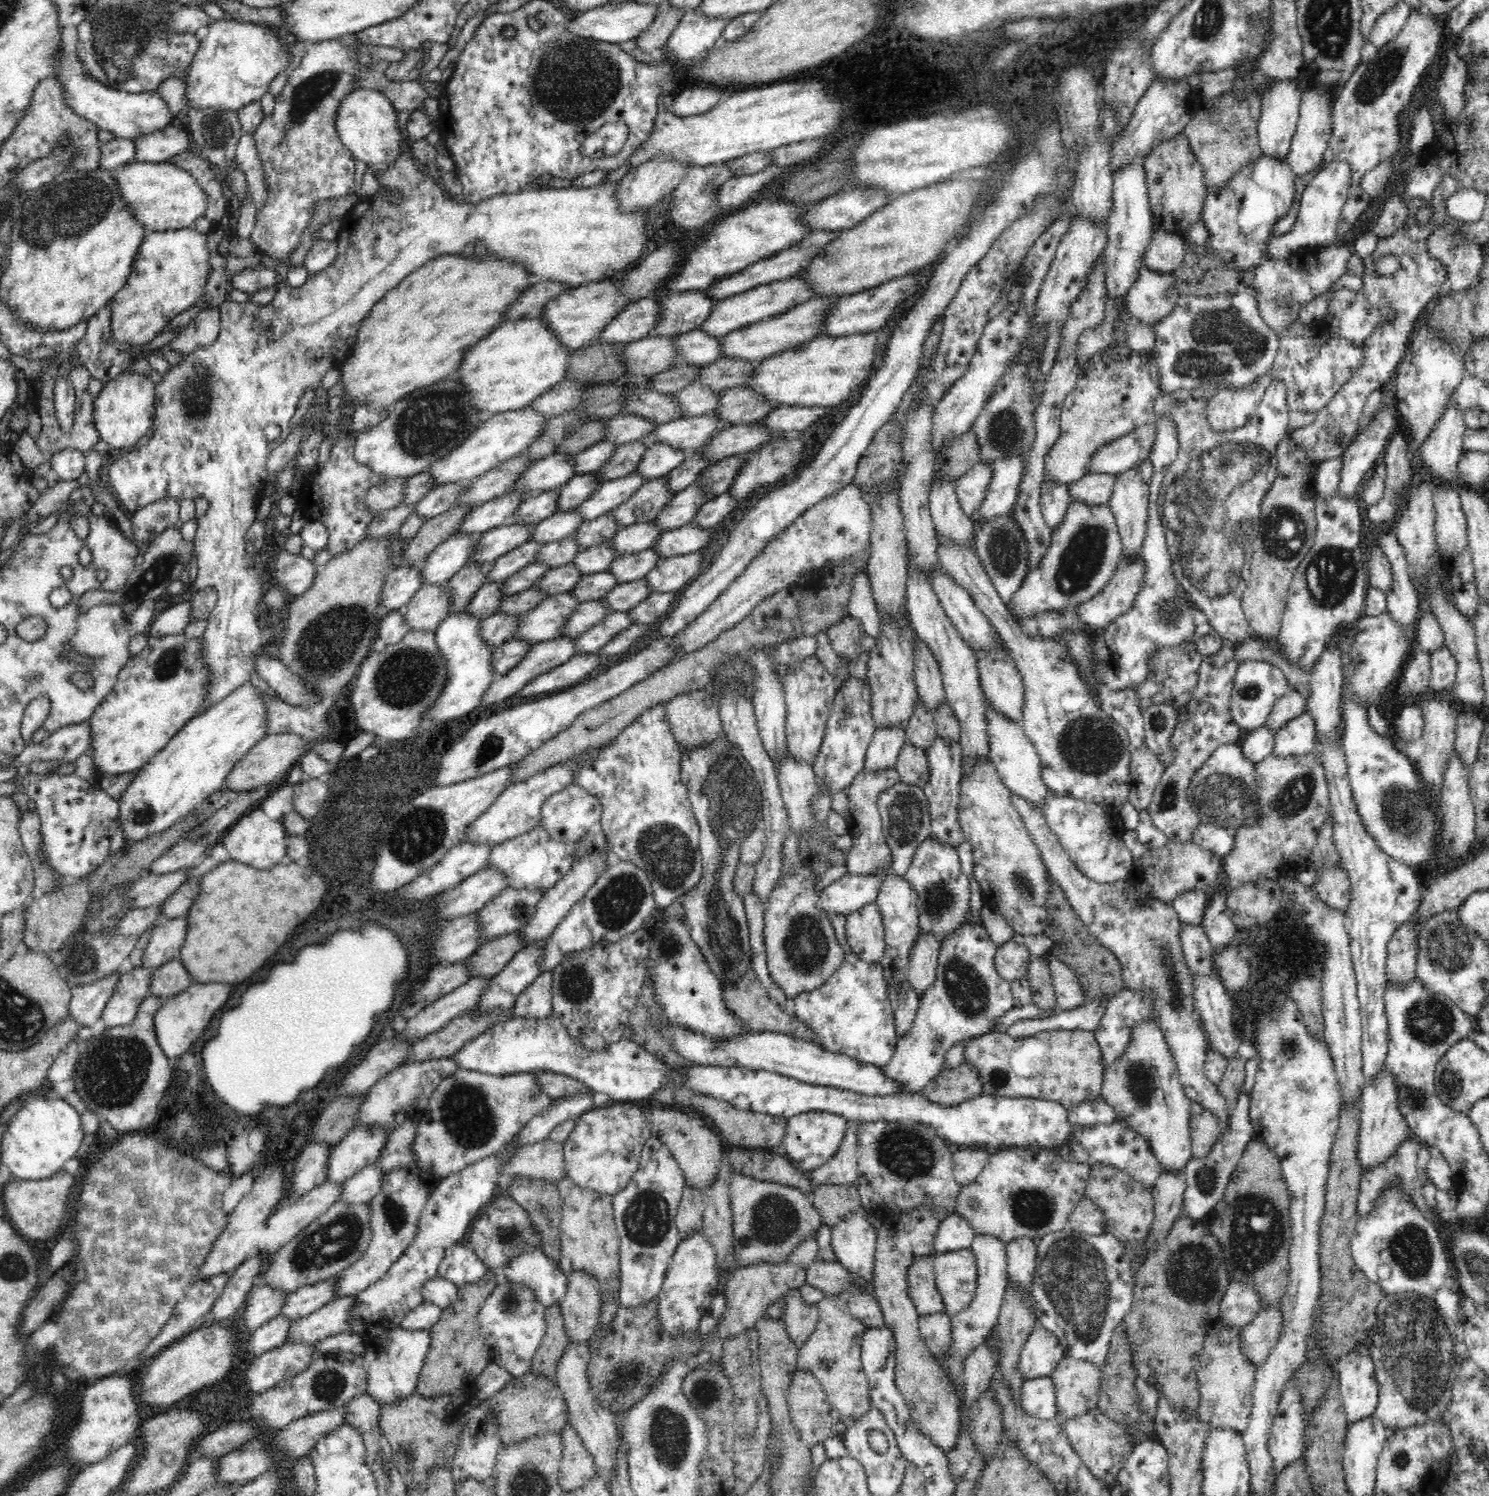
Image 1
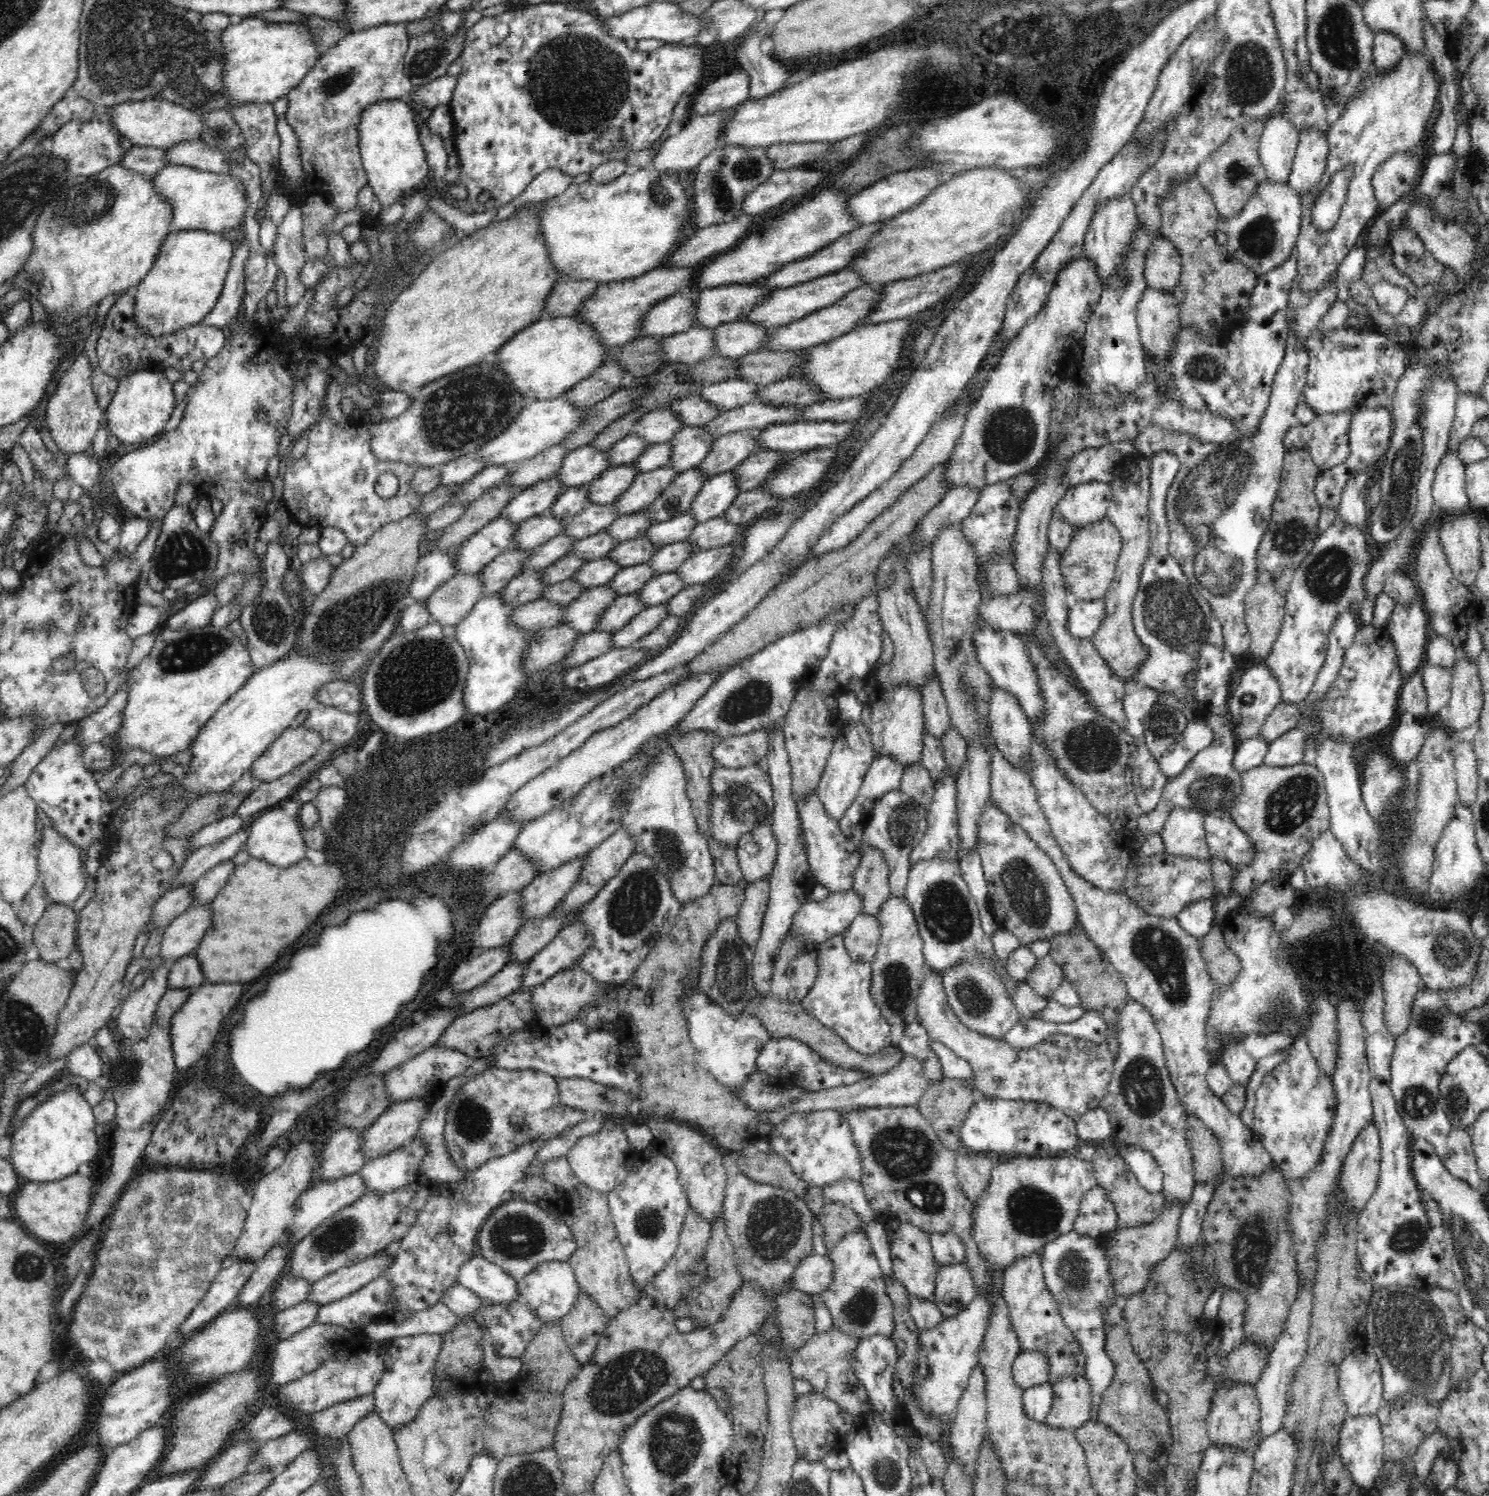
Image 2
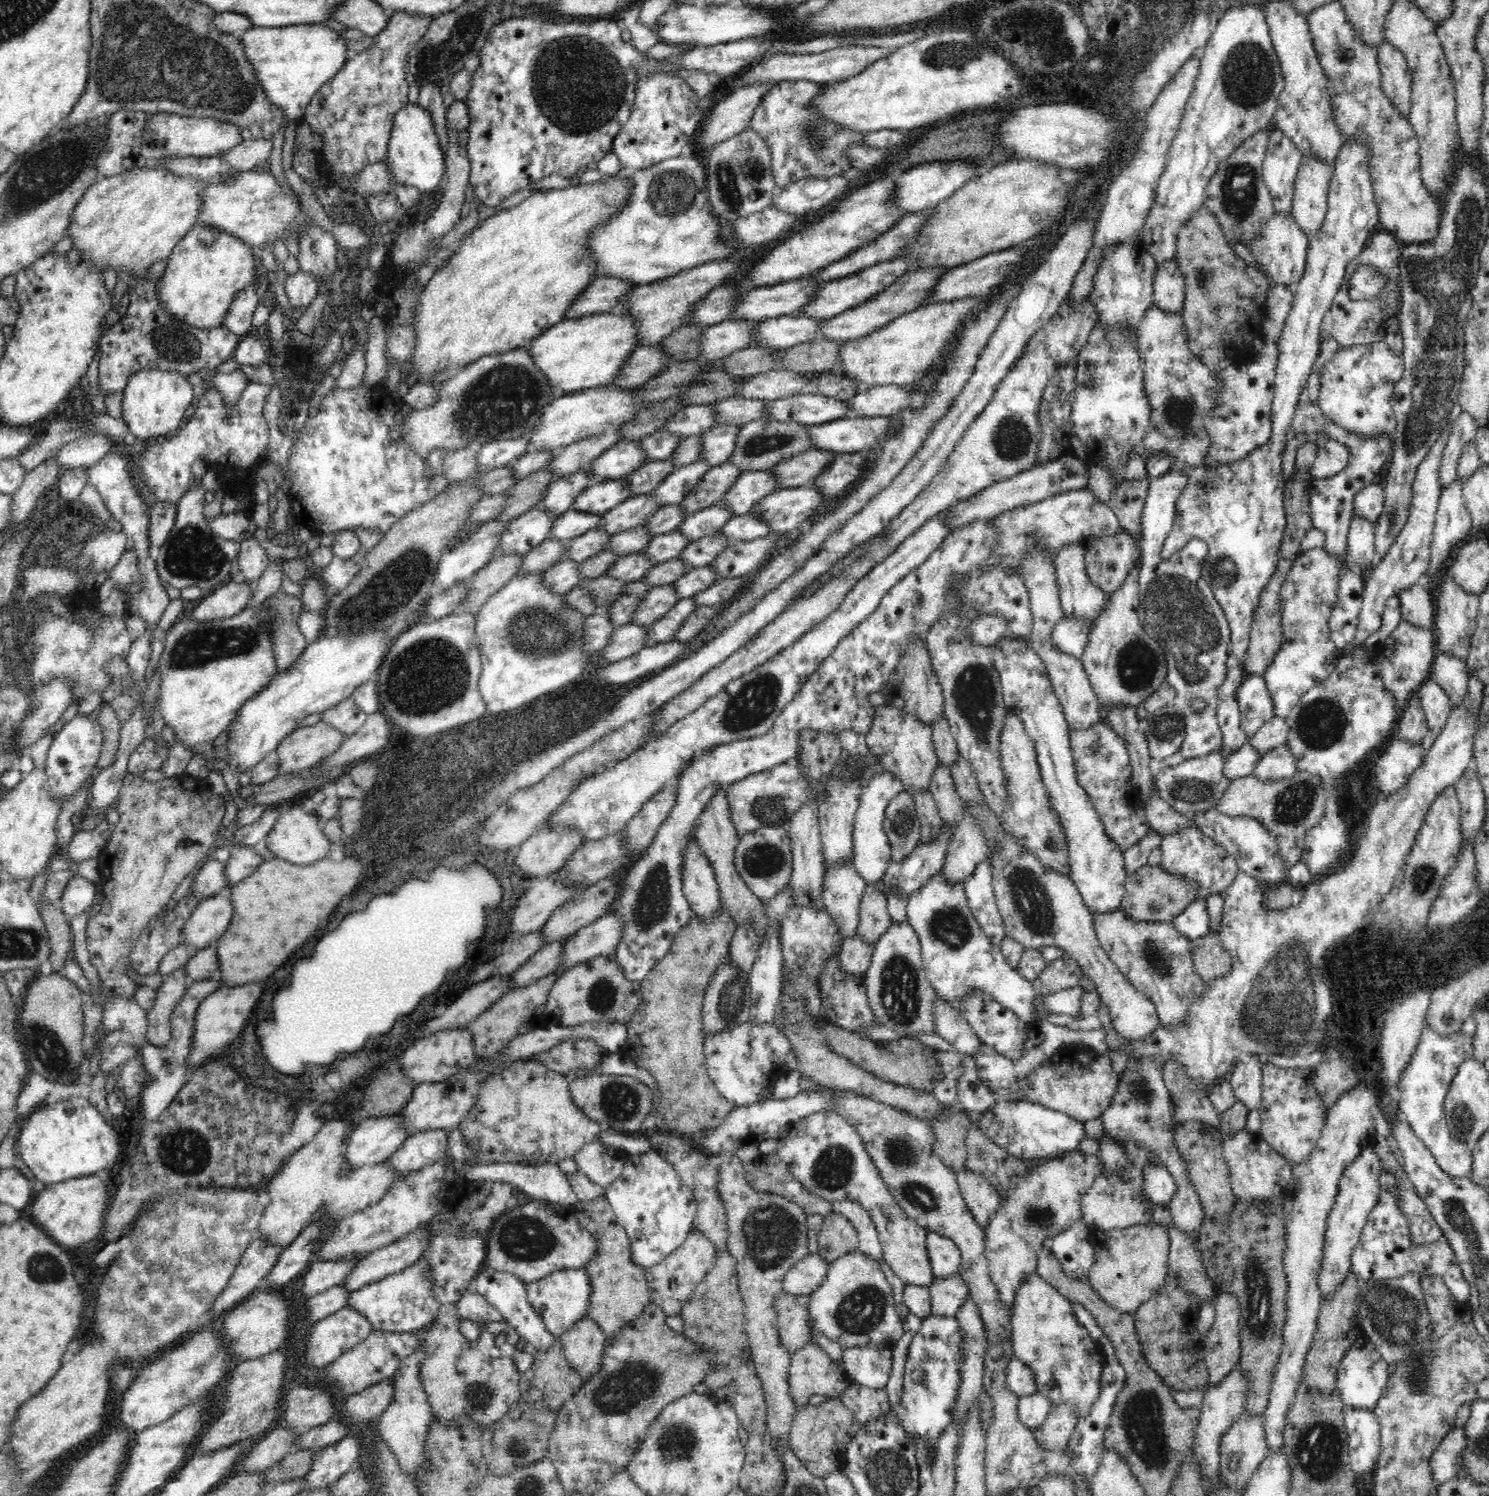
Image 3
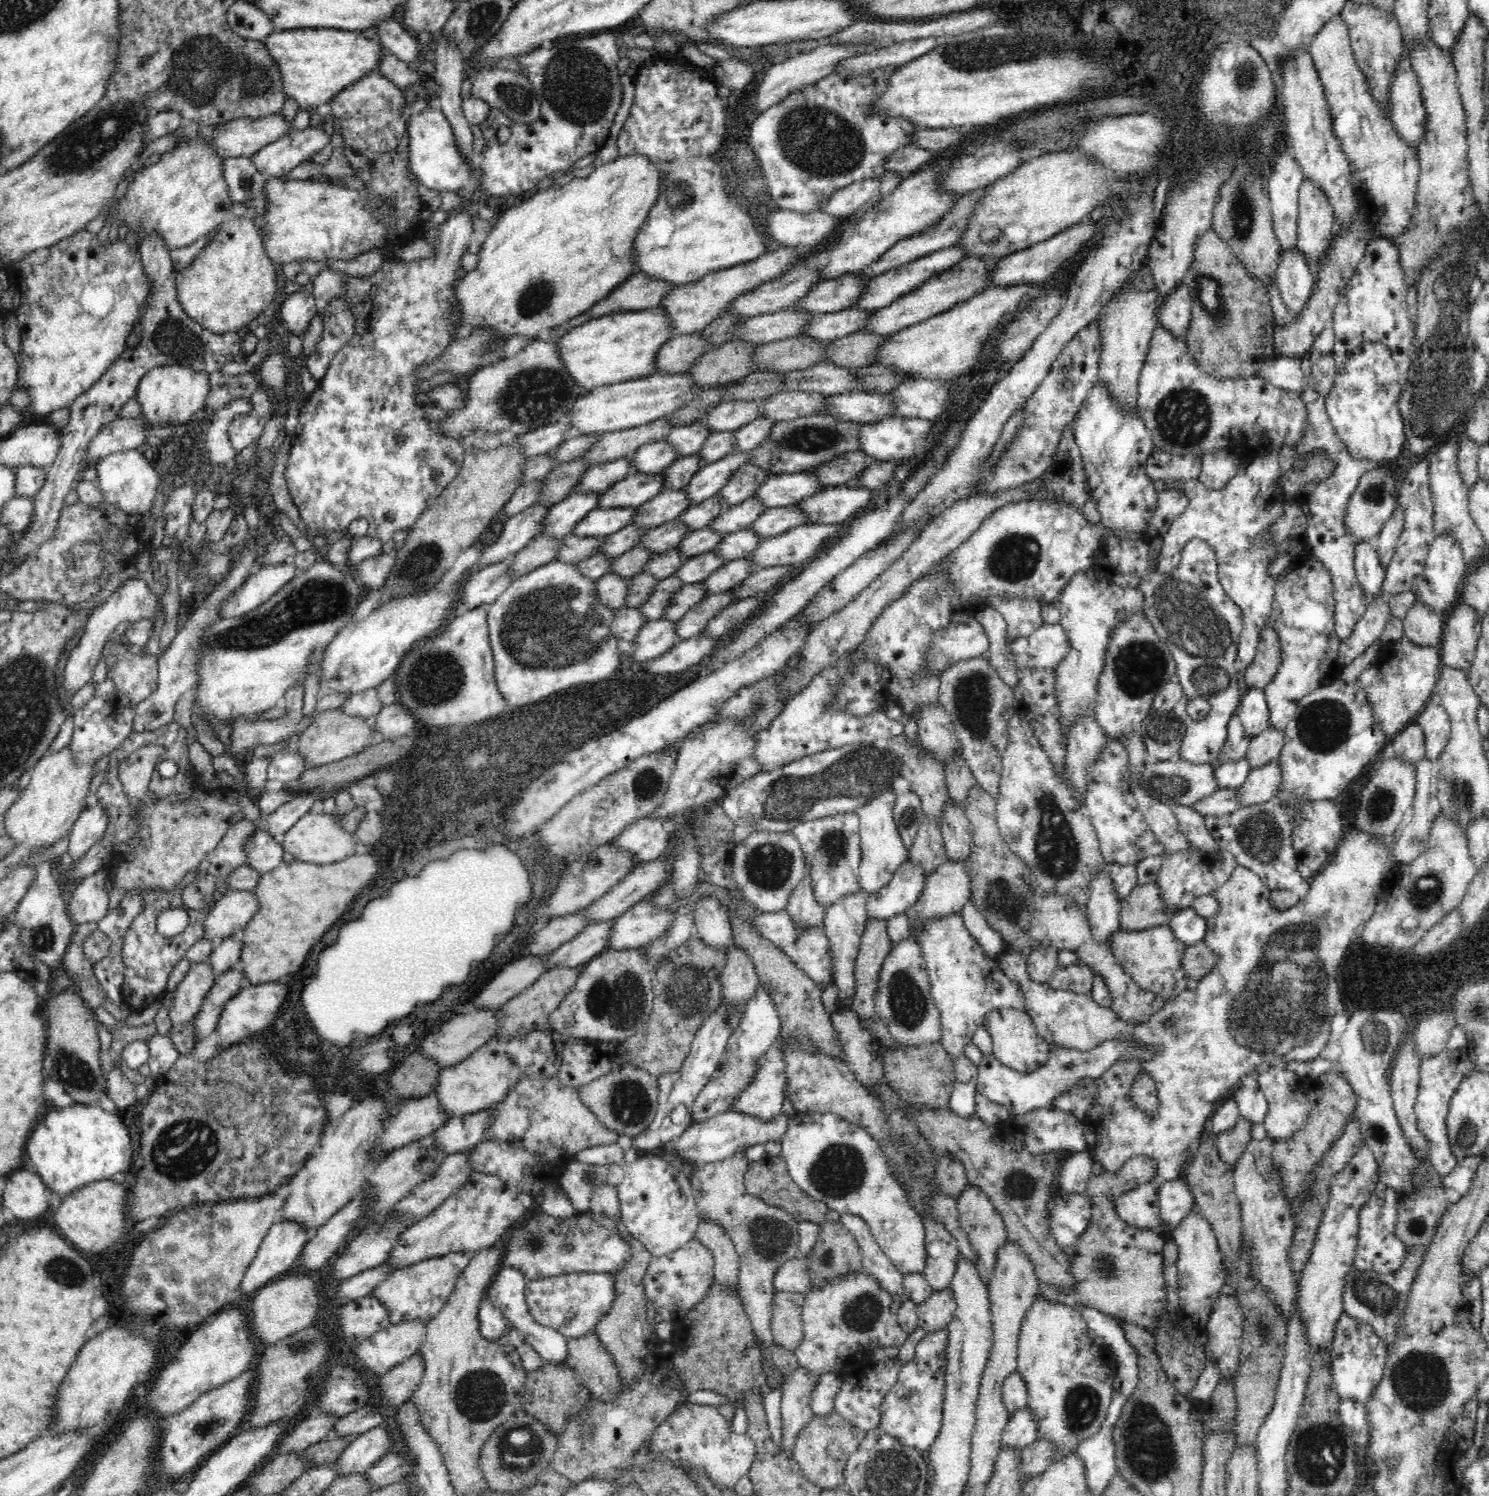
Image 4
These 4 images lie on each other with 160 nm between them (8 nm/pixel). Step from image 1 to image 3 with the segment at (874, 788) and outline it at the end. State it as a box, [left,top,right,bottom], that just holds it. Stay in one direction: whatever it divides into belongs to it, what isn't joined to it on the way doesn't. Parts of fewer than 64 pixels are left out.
[857,882,893,947]

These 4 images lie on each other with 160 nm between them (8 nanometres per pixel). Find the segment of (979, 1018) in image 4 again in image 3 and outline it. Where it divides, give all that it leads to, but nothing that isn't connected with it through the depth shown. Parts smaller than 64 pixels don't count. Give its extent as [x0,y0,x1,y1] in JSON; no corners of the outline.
[907,871,1038,1022]

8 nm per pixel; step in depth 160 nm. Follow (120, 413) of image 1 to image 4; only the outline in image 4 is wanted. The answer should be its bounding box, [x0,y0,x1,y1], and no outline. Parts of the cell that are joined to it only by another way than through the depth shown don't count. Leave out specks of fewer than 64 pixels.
[135,365,209,432]

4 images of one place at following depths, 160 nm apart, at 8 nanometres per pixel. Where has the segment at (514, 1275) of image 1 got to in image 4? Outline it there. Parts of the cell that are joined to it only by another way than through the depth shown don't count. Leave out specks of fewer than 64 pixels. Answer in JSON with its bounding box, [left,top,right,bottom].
[526,1272,615,1339]

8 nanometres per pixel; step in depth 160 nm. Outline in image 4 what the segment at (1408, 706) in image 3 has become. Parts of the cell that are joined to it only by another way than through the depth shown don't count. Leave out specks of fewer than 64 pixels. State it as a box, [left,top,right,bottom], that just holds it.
[1392,720,1426,766]

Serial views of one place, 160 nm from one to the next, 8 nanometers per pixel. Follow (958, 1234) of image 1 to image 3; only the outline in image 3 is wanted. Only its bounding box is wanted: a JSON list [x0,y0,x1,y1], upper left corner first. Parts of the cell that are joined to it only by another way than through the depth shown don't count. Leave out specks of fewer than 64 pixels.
[926,1232,961,1279]

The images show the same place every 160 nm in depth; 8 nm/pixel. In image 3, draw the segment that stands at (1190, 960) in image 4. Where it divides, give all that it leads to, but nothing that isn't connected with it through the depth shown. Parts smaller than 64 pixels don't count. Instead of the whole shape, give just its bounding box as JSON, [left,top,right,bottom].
[1193,930,1233,982]

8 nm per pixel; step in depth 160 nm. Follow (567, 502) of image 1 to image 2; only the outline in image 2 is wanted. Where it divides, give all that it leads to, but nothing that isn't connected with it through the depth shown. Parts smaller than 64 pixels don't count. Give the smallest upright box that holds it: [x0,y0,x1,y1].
[582,465,638,505]

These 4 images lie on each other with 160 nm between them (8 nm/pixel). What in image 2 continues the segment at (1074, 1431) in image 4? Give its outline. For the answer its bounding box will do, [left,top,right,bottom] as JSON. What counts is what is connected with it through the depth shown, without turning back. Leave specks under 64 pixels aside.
[1002,1251,1086,1383]

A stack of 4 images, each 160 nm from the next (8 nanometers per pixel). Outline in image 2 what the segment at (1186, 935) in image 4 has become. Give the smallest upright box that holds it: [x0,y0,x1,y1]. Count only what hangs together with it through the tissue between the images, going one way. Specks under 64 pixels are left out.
[1177,899,1216,939]

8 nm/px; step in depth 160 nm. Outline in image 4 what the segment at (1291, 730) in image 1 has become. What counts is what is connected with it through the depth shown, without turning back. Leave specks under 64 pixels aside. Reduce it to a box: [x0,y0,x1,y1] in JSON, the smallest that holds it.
[1238,759,1282,807]

